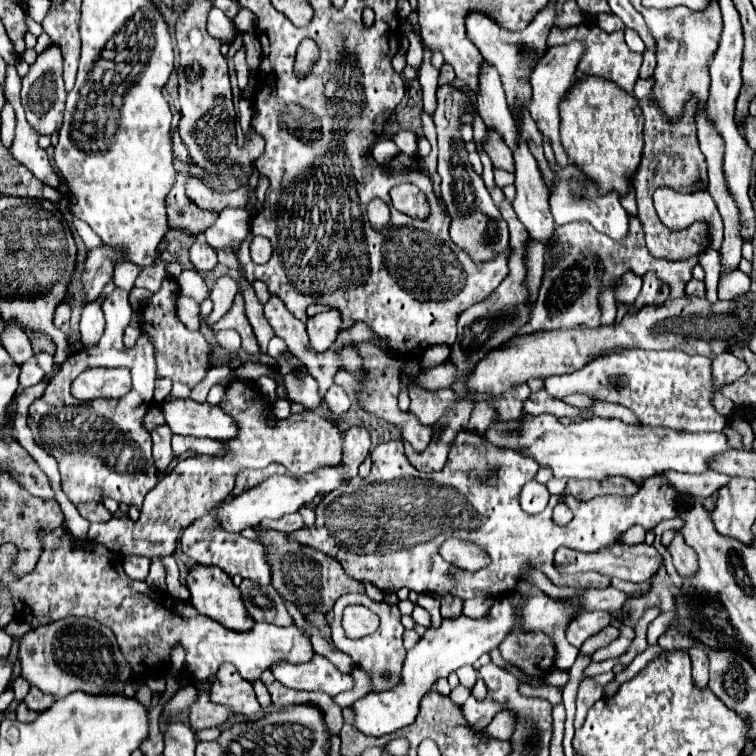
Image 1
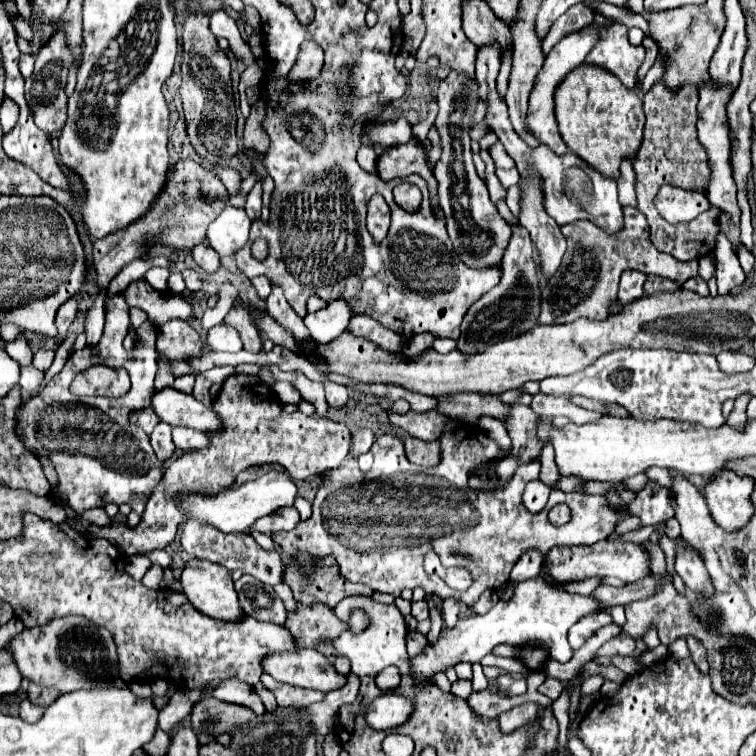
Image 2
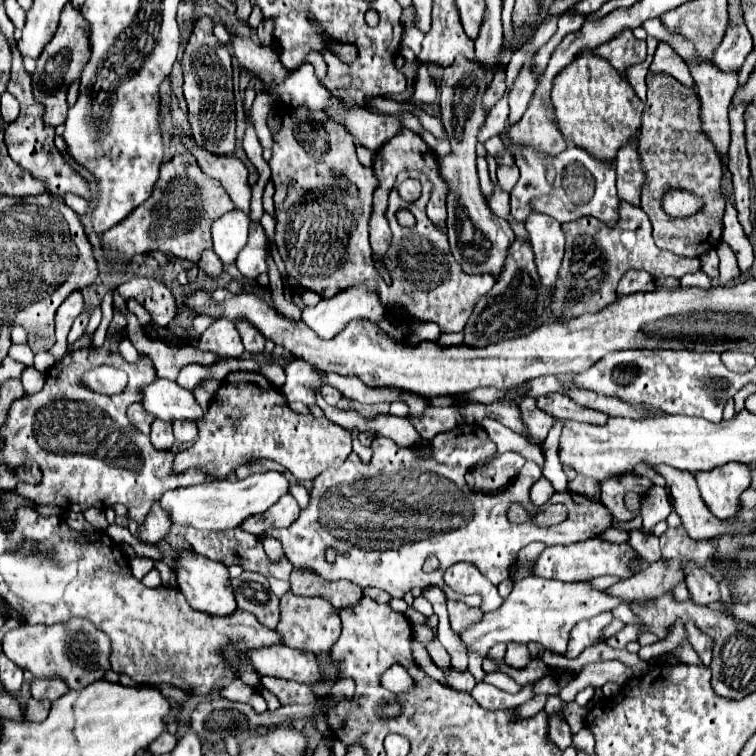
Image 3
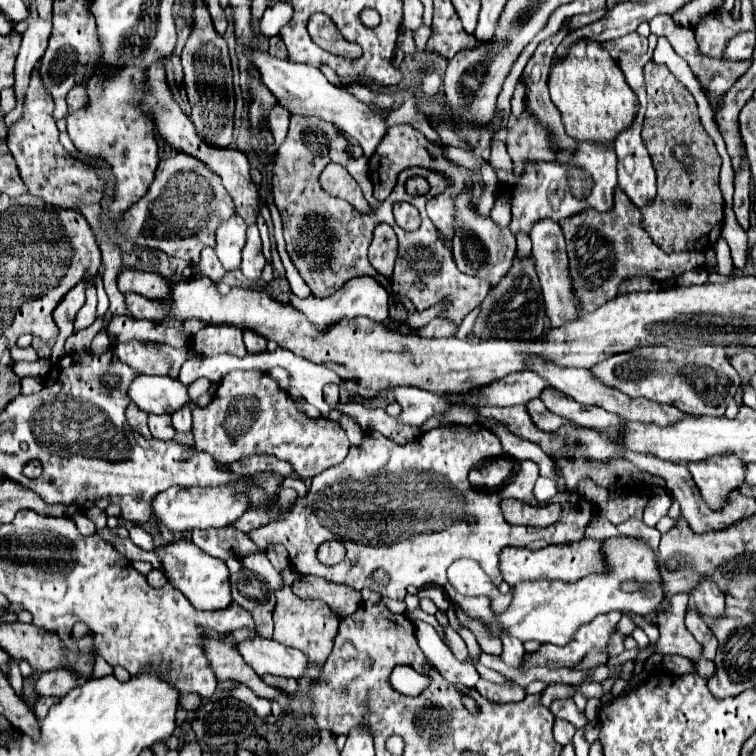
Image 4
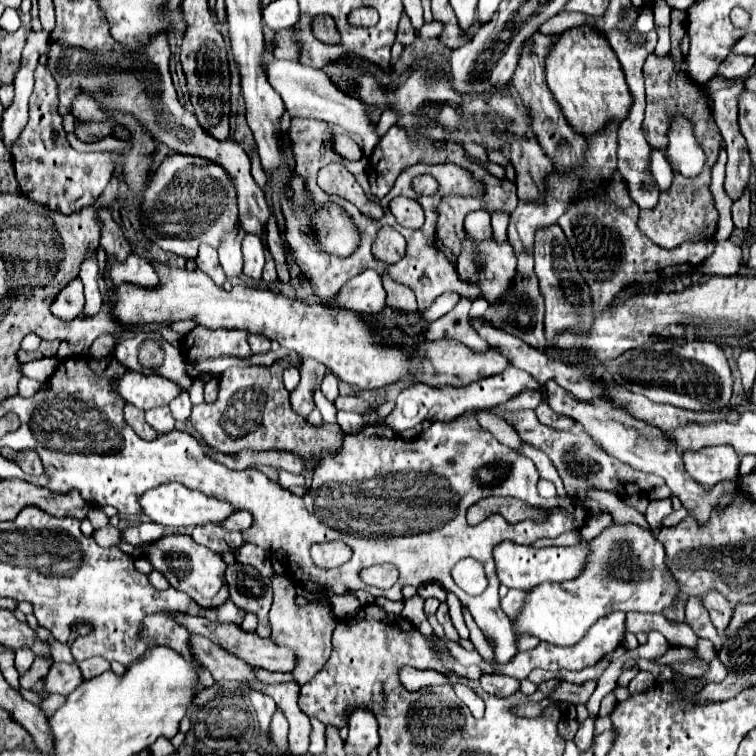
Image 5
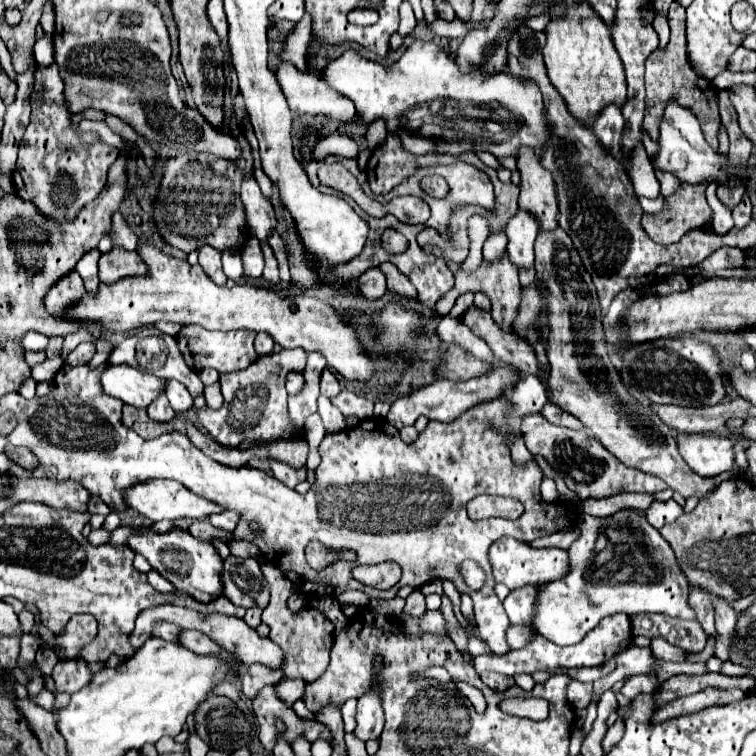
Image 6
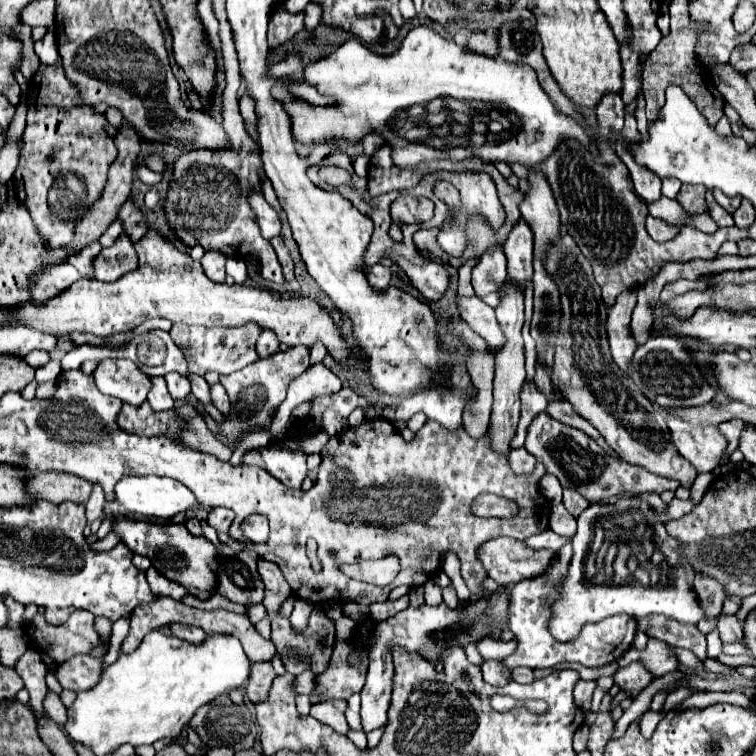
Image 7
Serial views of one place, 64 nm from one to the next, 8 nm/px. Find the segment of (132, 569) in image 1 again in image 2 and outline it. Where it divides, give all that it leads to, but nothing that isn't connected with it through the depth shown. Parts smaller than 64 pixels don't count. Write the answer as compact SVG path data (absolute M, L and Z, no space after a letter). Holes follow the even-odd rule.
M130 556L128 558L128 574L134 578L134 580L142 580L142 576L146 574L146 570L152 566L152 562L146 558L146 556Z

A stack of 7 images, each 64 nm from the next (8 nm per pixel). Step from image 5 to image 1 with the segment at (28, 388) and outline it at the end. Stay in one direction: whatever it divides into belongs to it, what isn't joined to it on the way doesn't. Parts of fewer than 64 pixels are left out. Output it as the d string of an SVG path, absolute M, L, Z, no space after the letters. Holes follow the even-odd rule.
M30 358L28 362L24 362L20 366L19 386L22 386L23 389L38 384L43 378L44 372L42 372L42 368L38 368L38 364L36 364L34 358Z

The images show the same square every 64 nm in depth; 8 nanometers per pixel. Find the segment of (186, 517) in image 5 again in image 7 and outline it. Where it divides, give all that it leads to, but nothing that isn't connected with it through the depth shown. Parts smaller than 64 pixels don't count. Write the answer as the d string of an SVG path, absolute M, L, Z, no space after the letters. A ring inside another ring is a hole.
M126 476L124 480L118 480L114 494L124 510L132 514L142 514L146 518L172 518L178 512L194 508L198 504L194 494L184 484L162 476Z

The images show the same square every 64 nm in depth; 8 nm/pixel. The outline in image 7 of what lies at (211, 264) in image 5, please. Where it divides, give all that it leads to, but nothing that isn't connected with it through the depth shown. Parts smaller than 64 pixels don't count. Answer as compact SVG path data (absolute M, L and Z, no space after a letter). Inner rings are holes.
M208 250L202 258L202 266L204 266L204 272L208 274L208 278L212 278L214 282L226 280L226 256L222 252Z

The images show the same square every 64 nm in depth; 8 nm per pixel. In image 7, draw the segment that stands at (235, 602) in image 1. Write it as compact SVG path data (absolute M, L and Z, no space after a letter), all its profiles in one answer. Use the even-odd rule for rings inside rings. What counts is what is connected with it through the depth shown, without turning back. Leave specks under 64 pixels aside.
M118 514L112 520L112 532L120 536L120 542L124 542L134 554L148 556L152 566L164 574L166 578L180 582L188 594L194 594L198 598L210 598L216 588L216 546L206 538L196 538L188 532L184 524L156 524L156 522L144 522L144 520L130 520L124 514Z

